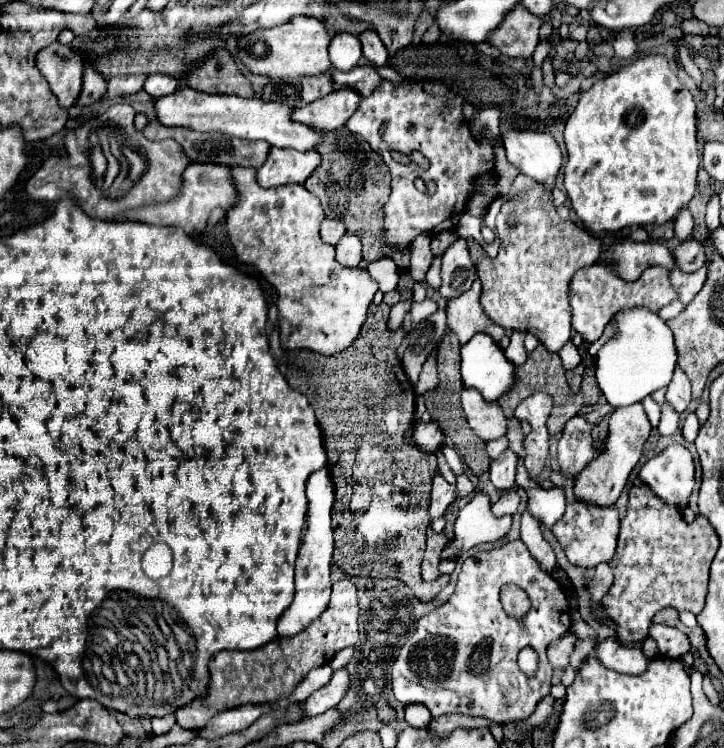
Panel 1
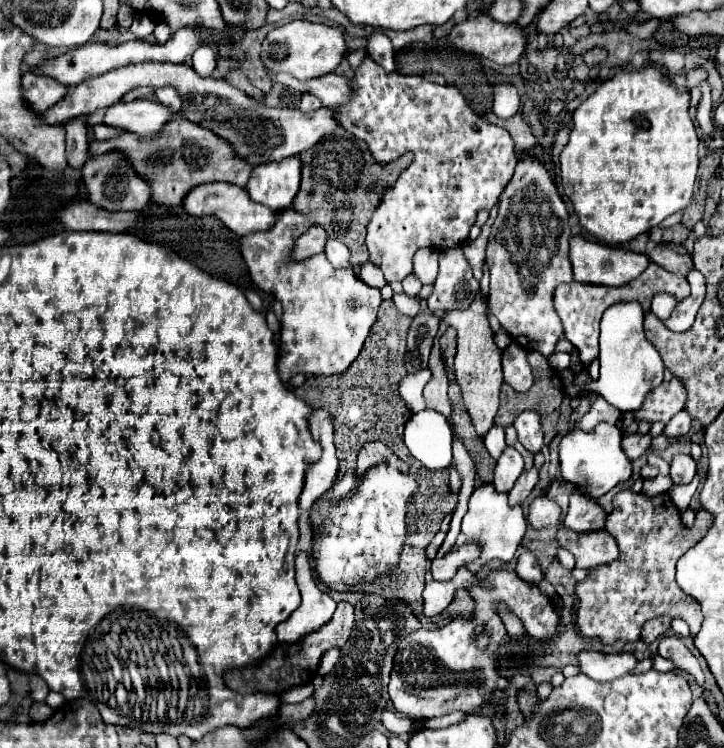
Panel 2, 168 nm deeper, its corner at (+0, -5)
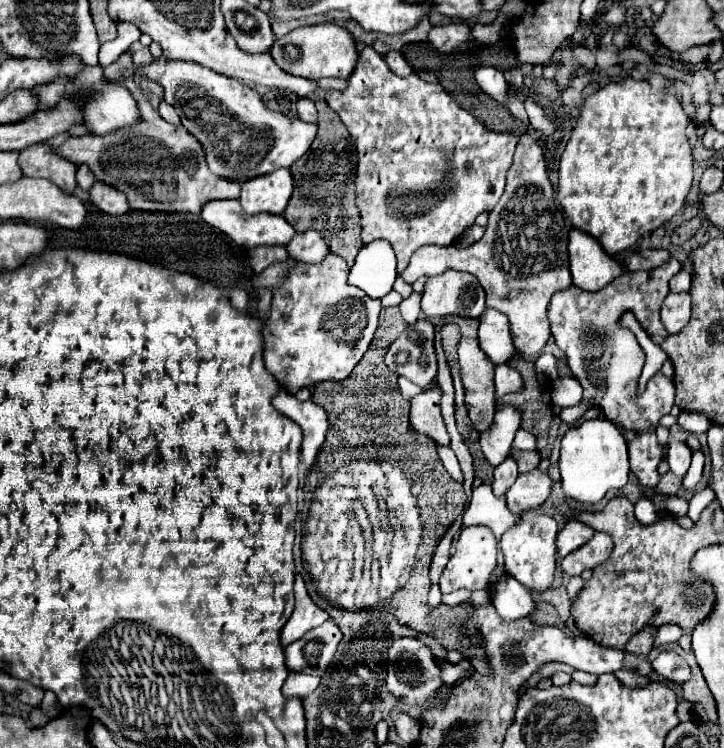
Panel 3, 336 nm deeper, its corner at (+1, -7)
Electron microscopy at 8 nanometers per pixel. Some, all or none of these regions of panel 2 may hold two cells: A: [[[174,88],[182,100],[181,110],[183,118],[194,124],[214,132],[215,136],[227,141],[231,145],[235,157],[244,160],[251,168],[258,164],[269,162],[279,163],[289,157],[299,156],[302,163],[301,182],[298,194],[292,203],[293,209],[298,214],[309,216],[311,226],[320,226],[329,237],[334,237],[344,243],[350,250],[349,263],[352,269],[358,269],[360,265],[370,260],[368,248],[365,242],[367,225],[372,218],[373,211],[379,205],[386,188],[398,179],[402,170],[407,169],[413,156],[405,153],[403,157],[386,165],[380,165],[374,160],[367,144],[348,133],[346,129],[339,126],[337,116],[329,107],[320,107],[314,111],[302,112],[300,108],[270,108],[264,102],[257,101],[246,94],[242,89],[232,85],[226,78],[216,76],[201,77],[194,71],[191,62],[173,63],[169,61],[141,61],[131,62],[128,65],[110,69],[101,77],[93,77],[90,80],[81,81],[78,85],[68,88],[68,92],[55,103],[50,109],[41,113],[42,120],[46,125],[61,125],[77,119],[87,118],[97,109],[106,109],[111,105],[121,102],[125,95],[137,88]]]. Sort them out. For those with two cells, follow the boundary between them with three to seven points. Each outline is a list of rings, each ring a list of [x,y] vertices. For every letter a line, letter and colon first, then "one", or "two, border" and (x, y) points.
A: two, border (339, 126), (331, 133), (325, 134), (299, 155)

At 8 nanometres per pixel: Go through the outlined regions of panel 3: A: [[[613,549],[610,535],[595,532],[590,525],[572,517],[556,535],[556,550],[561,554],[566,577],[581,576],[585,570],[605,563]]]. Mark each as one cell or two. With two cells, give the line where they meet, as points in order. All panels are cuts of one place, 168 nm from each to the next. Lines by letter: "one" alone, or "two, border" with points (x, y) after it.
A: two, border (595, 532), (588, 541), (575, 550), (571, 550), (562, 558)

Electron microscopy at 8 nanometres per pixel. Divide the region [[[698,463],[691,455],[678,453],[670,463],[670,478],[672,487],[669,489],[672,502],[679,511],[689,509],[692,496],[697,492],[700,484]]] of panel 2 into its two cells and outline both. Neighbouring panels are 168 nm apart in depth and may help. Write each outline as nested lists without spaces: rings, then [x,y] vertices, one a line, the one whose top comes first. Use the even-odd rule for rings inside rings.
[[[678,453],[670,463],[670,478],[673,486],[687,485],[697,473],[698,463],[691,455]]]
[[[695,473],[694,479],[687,485],[673,486],[669,489],[672,502],[676,505],[679,511],[686,511],[689,509],[692,496],[697,492],[698,485],[700,484],[700,473]]]

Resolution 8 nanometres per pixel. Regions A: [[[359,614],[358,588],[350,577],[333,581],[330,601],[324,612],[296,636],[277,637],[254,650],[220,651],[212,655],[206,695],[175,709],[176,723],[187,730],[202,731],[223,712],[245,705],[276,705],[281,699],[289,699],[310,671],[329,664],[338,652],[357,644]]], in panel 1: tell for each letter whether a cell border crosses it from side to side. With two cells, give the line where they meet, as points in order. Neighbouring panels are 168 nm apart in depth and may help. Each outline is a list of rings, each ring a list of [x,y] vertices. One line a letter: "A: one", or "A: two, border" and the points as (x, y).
A: one

